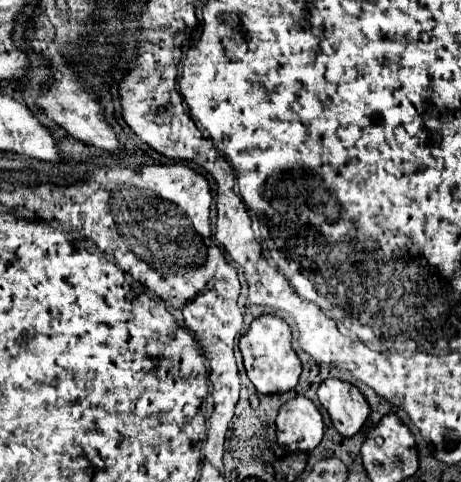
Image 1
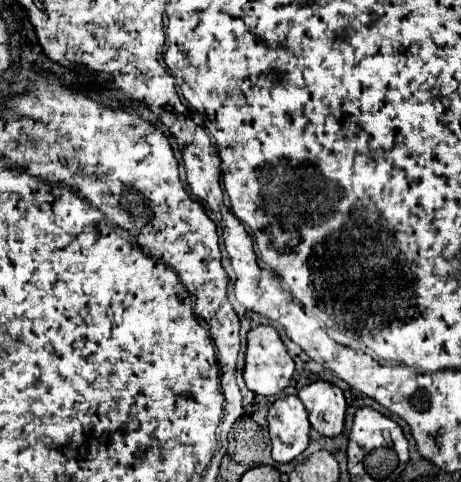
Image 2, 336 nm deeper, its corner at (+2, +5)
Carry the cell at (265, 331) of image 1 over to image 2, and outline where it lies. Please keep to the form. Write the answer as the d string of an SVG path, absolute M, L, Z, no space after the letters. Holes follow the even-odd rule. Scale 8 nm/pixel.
M260 325L248 331L248 349L246 349L246 361L244 361L244 381L250 391L270 397L284 391L290 383L290 377L294 373L294 361L290 359L278 331L270 325Z

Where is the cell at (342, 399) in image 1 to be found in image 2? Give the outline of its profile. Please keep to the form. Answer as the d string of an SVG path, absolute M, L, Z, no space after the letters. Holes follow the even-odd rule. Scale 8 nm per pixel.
M314 381L300 389L302 399L312 427L326 437L336 437L344 429L346 399L340 387L328 381Z

